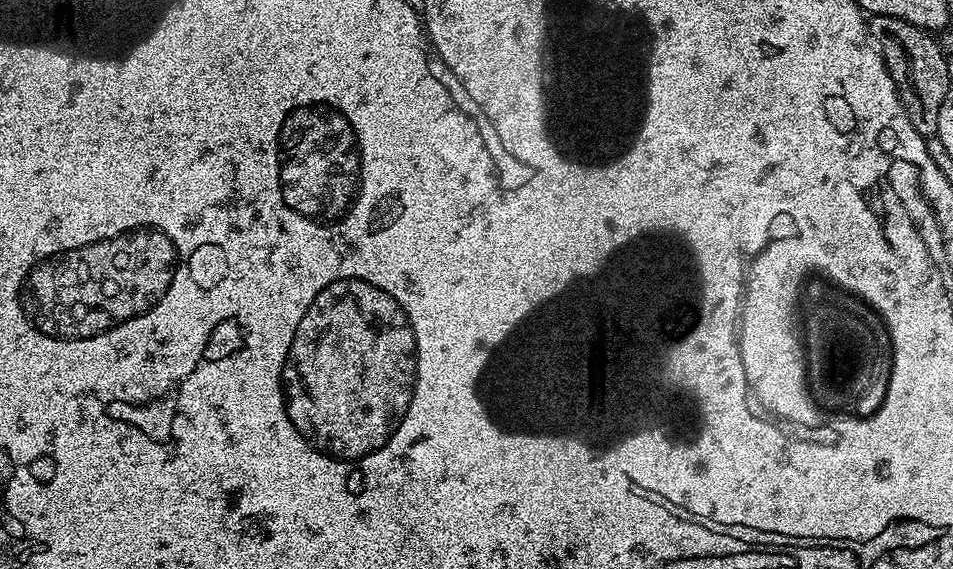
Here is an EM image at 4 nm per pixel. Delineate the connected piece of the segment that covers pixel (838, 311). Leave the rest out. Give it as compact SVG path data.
M808 268L804 276L800 276L800 284L796 284L796 300L792 300L792 328L796 328L796 352L800 352L800 384L804 384L804 396L808 396L808 404L820 412L820 416L828 416L828 420L856 420L856 424L864 424L864 420L876 420L880 412L884 412L884 404L888 404L888 392L892 392L892 380L896 377L896 336L892 336L892 324L888 324L888 316L864 296L864 292L856 292L856 288L848 288L848 284L840 284L836 276L828 276L821 268Z

